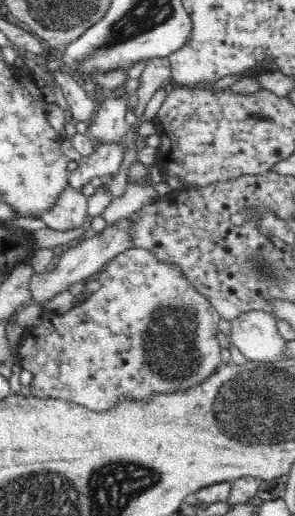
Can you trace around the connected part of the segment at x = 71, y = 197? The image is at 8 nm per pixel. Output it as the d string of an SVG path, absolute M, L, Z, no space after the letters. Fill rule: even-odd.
M67 185L57 197L57 201L54 201L53 207L49 207L47 211L41 211L37 217L45 221L46 227L71 233L87 220L87 201L88 197L80 190Z

